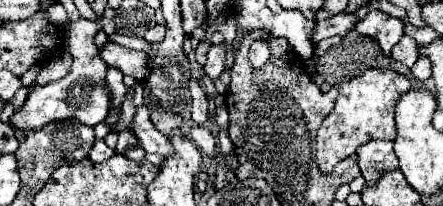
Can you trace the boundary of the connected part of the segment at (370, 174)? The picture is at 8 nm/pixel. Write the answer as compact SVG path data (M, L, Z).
M371 140L359 146L357 156L359 156L359 168L363 172L363 178L369 184L379 180L381 172L389 172L397 168L397 158L391 140Z

